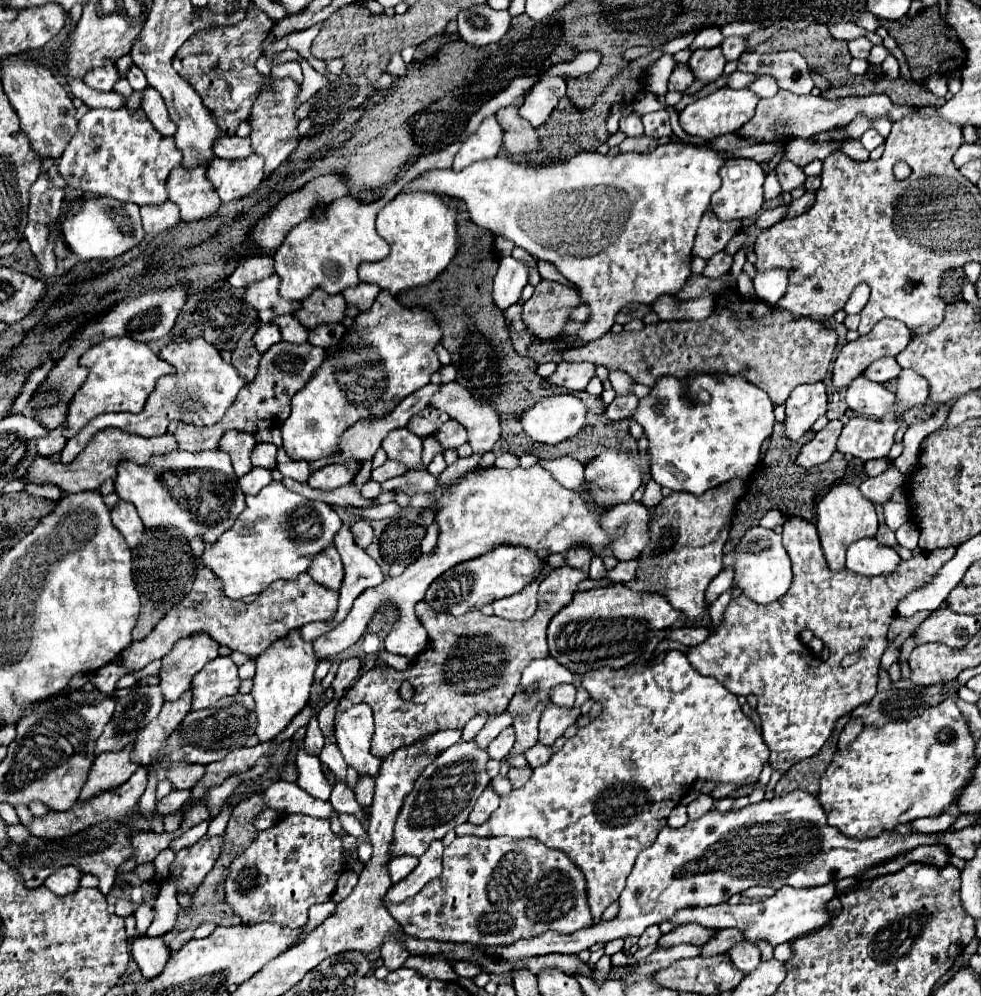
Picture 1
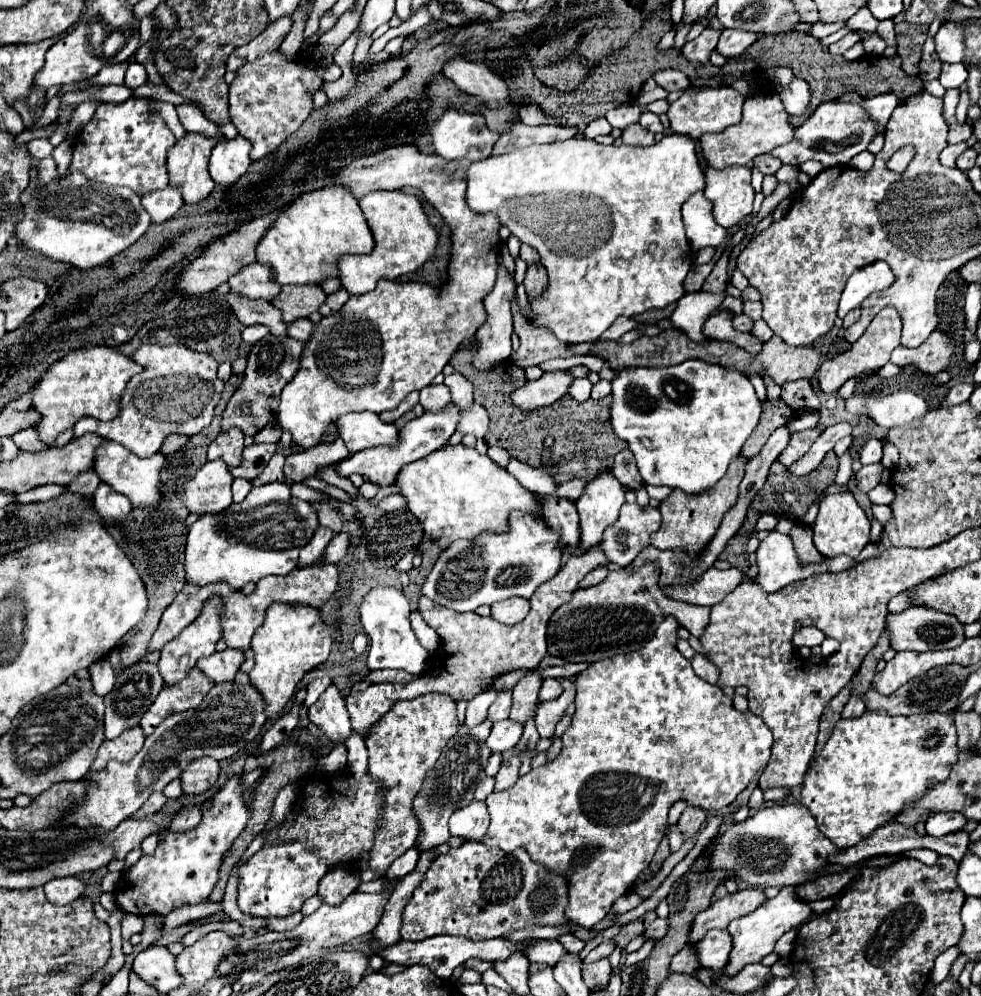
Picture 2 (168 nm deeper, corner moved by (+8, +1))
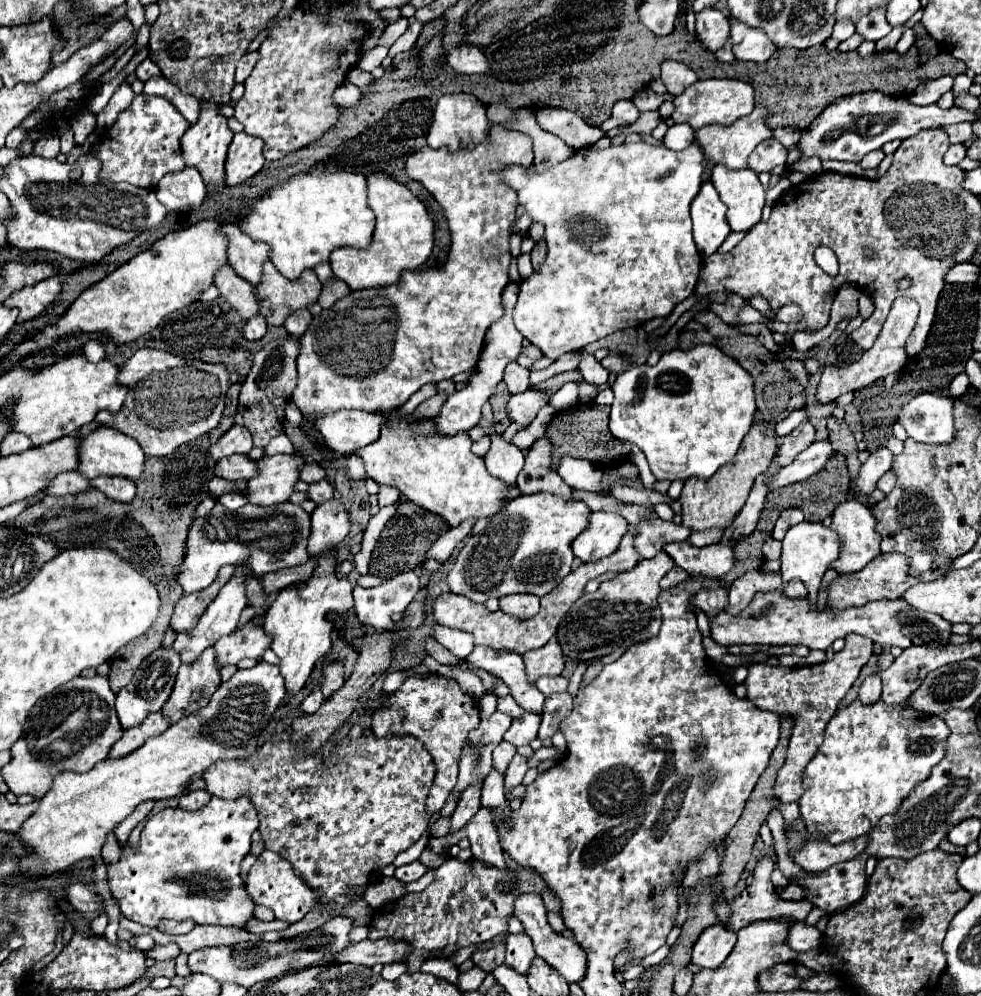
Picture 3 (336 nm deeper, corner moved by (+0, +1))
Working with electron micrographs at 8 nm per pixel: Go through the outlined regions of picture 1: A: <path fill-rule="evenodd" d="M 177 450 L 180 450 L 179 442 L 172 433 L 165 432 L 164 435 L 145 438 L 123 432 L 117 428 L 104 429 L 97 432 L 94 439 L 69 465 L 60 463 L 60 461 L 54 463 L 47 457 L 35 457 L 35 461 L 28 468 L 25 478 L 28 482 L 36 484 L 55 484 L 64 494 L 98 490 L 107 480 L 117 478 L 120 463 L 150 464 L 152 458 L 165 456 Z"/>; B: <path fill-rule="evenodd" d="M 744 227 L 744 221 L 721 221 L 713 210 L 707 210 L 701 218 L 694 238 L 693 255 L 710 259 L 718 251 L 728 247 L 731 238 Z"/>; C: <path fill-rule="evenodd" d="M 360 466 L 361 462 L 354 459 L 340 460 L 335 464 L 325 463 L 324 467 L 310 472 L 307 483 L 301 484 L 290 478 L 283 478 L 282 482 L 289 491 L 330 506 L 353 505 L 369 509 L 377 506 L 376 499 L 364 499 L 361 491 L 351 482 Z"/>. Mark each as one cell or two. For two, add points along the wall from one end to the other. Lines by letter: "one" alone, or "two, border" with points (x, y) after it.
A: one
B: one
C: two, border (307, 482), (313, 489), (320, 490), (330, 490), (350, 482)

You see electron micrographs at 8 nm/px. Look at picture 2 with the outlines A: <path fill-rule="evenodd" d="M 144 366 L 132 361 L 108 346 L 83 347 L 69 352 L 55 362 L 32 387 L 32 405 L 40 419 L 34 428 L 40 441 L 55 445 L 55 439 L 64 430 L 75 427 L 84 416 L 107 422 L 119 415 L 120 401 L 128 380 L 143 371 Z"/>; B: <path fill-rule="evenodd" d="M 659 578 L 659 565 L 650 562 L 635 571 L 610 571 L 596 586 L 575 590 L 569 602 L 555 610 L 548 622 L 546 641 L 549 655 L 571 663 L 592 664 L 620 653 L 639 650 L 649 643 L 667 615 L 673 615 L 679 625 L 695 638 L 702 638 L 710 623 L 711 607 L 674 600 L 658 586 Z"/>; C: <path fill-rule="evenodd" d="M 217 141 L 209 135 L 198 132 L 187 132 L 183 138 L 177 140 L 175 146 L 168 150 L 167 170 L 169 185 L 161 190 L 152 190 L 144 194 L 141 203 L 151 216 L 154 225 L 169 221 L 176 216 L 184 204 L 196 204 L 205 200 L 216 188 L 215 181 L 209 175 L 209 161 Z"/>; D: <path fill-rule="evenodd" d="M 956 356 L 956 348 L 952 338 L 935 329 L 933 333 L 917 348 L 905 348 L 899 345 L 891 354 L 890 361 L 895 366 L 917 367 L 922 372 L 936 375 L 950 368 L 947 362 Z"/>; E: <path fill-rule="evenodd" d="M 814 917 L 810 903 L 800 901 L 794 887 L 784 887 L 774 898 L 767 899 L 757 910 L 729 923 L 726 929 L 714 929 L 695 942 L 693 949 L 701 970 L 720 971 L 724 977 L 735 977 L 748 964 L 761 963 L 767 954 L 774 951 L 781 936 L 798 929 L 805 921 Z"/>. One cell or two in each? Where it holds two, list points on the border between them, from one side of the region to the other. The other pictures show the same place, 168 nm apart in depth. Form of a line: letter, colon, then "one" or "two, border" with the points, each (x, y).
A: one
B: one
C: two, border (169, 185), (175, 185), (180, 190), (182, 199), (186, 203)
D: one
E: two, border (725, 929), (730, 935), (732, 945), (721, 971)

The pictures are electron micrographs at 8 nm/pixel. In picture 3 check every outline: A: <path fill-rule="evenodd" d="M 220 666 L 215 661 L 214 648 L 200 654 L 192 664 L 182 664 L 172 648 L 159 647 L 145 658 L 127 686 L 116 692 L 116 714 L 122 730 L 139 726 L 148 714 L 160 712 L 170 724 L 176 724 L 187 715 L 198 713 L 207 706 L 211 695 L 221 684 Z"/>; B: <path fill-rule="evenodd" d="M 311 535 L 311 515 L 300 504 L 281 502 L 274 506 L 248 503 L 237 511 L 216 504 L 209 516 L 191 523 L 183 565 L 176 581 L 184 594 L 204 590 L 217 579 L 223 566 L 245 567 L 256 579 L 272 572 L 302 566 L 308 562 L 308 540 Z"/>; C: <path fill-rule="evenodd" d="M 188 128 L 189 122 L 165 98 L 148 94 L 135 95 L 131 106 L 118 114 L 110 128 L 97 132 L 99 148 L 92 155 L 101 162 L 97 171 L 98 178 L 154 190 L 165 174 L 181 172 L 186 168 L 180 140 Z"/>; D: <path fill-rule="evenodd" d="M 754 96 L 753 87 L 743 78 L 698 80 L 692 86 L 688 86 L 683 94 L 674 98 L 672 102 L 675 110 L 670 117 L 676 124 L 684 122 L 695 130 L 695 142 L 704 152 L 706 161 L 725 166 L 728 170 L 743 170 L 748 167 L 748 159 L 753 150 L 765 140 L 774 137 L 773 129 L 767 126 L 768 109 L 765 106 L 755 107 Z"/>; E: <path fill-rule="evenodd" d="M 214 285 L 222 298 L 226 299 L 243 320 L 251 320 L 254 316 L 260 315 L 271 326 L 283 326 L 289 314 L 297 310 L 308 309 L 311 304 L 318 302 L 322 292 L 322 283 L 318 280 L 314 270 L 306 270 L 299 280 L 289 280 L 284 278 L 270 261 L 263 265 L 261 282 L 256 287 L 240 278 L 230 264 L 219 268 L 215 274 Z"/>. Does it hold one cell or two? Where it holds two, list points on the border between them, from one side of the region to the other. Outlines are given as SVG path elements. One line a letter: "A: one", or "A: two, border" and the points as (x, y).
A: two, border (182, 665), (176, 671), (171, 691), (160, 711)
B: one
C: one
D: two, border (755, 107), (730, 125), (704, 125), (695, 131)
E: two, border (254, 287), (255, 296), (259, 302), (260, 314)

